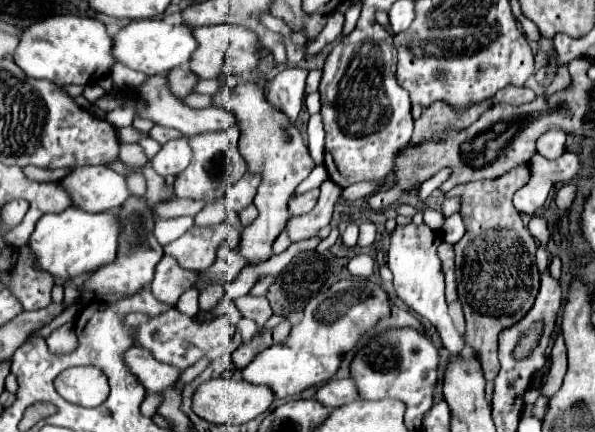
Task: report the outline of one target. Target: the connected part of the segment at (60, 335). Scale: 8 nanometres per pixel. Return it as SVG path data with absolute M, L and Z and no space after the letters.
M66 323L66 325L62 325L60 329L52 331L52 335L46 339L48 349L54 351L54 353L72 351L76 343L78 343L78 339L76 339L76 335L74 335L74 325L72 325L72 323Z

